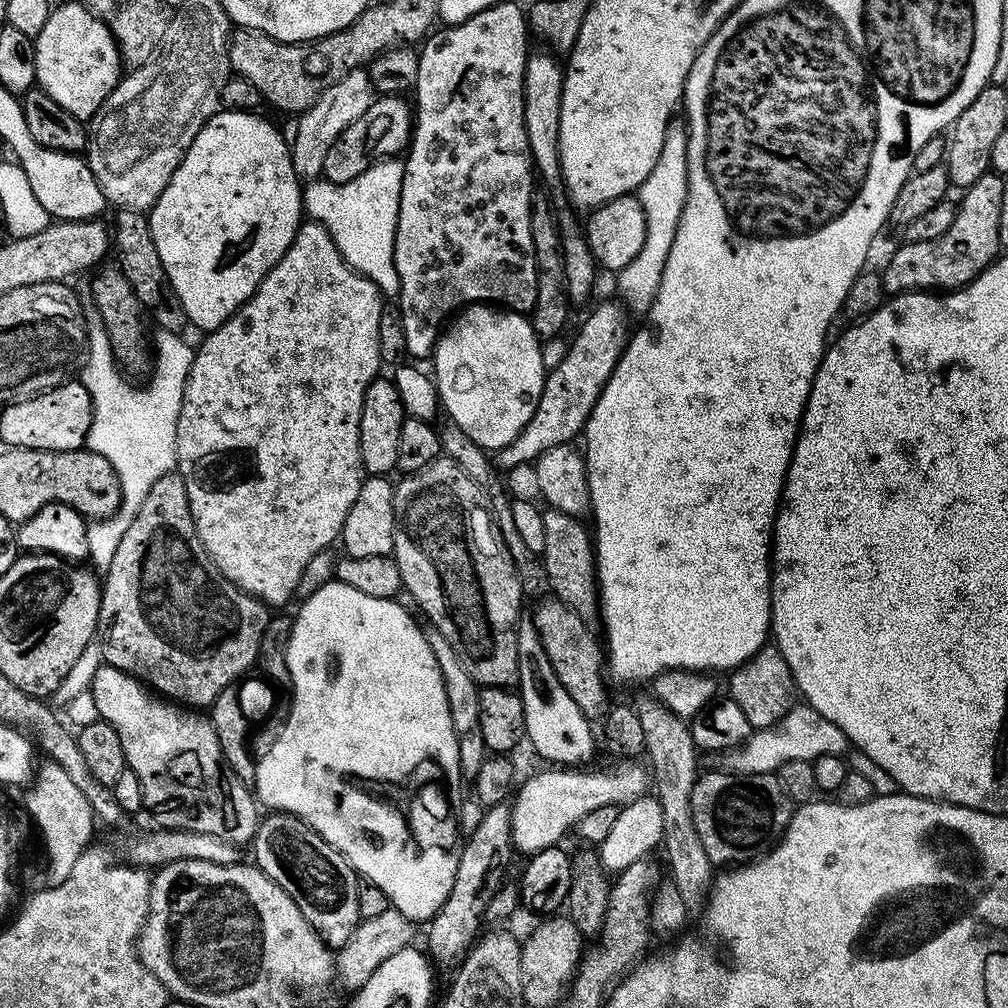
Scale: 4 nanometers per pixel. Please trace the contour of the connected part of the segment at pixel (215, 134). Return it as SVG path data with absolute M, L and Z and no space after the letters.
M220 110L215 116L209 118L202 126L198 138L194 138L188 153L182 158L178 170L174 170L174 178L170 178L166 190L162 190L162 198L158 198L158 202L150 209L148 216L150 230L154 234L154 246L158 246L158 258L162 258L166 278L170 278L170 286L174 286L174 294L182 298L182 306L188 315L189 325L197 324L198 327L204 328L203 330L214 329L222 322L226 322L256 293L262 278L270 274L270 270L283 258L288 247L294 242L296 232L302 223L302 181L292 168L290 145L283 140L281 129L276 124L272 125L270 121L256 115L260 114Z

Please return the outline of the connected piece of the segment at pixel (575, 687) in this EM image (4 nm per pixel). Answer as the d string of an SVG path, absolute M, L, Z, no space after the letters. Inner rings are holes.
M544 598L539 601L540 604L534 613L534 621L541 634L543 646L545 646L546 655L550 660L550 664L554 668L558 680L562 682L562 687L574 698L575 705L582 714L589 718L603 717L606 709L609 707L608 688L604 685L606 681L606 658L602 653L602 644L596 641L596 636L591 632L589 621L584 620L578 614L574 614L574 610L570 610L570 606L566 606L562 601L555 598Z

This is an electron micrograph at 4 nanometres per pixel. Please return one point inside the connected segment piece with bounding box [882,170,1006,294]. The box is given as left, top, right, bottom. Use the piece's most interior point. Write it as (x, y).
(972, 244)

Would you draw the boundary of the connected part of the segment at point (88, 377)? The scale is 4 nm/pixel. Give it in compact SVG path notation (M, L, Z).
M91 317L88 325L88 346L86 355L78 374L81 384L86 386L87 393L92 400L92 418L85 445L89 451L101 454L114 467L118 474L120 486L120 504L118 510L112 516L102 520L92 520L87 528L87 548L89 561L93 569L100 574L106 573L122 542L122 535L130 528L130 523L137 517L138 510L146 500L150 487L170 471L175 469L177 454L177 420L181 413L182 398L185 396L185 384L190 366L193 365L195 349L189 345L184 336L176 332L159 329L152 340L154 361L153 372L147 379L148 384L134 386L119 368L116 359L113 357L109 336L106 334L104 324L99 317Z

